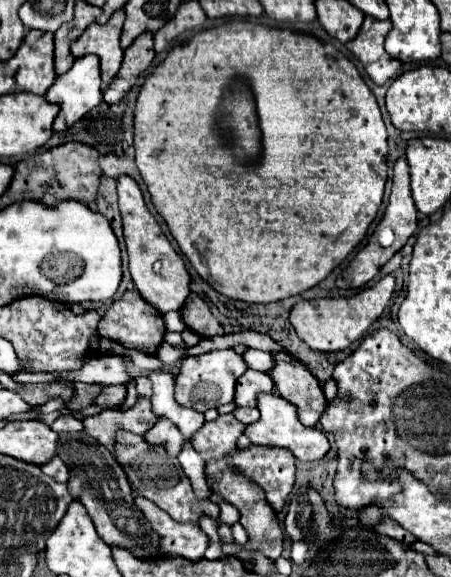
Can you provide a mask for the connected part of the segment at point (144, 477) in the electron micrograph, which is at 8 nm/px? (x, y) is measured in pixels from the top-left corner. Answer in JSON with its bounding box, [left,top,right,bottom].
[115,430,219,522]

